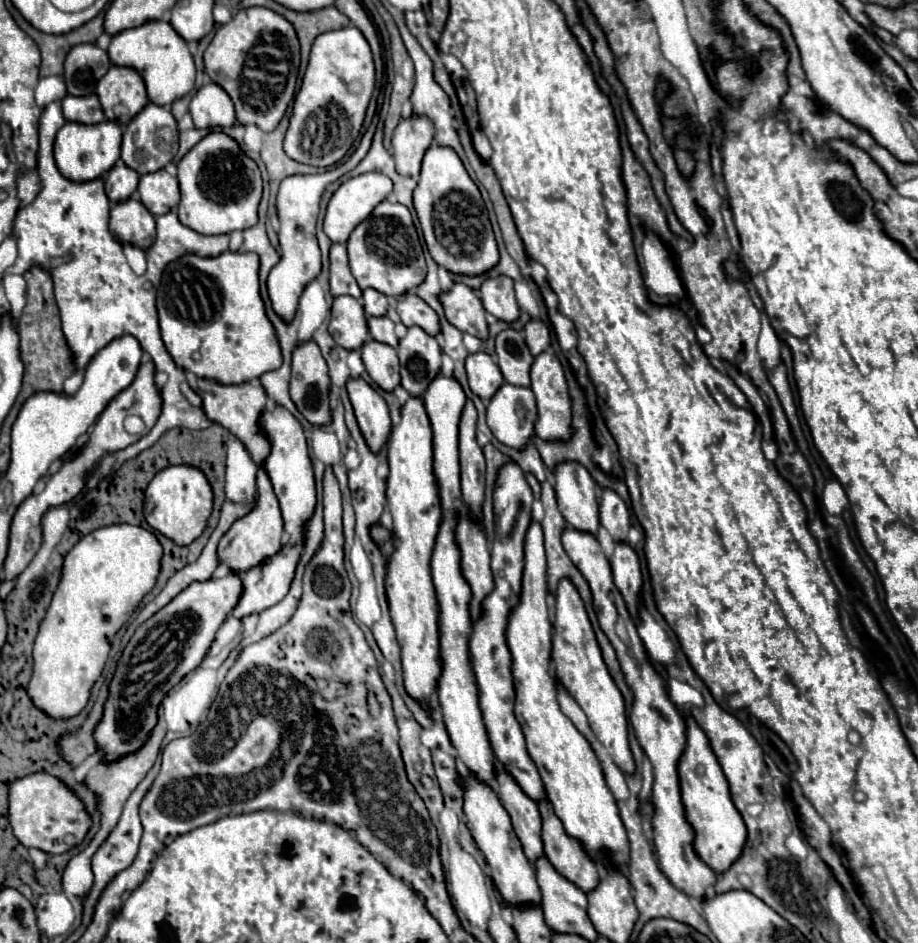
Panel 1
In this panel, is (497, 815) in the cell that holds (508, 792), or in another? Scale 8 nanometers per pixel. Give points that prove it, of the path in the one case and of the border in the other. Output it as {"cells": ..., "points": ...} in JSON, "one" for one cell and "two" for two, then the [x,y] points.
{"cells":"two","points":[[493,784],[503,808],[507,810],[511,817],[515,834],[523,845],[525,856],[532,863]]}

